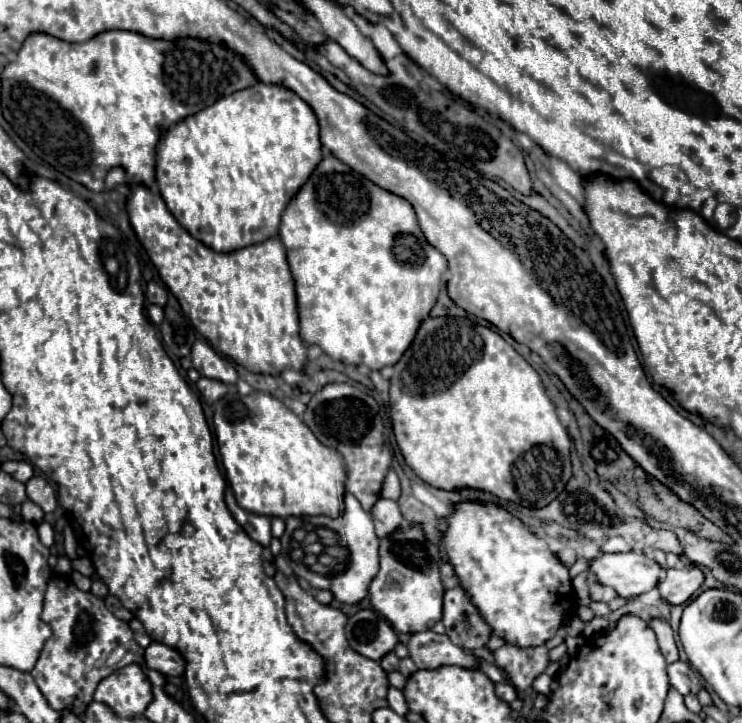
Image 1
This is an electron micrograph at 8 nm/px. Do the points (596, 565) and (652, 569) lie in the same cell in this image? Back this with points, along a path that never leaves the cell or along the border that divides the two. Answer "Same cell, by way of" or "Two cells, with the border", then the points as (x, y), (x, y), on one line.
Same cell, by way of (625, 571)

